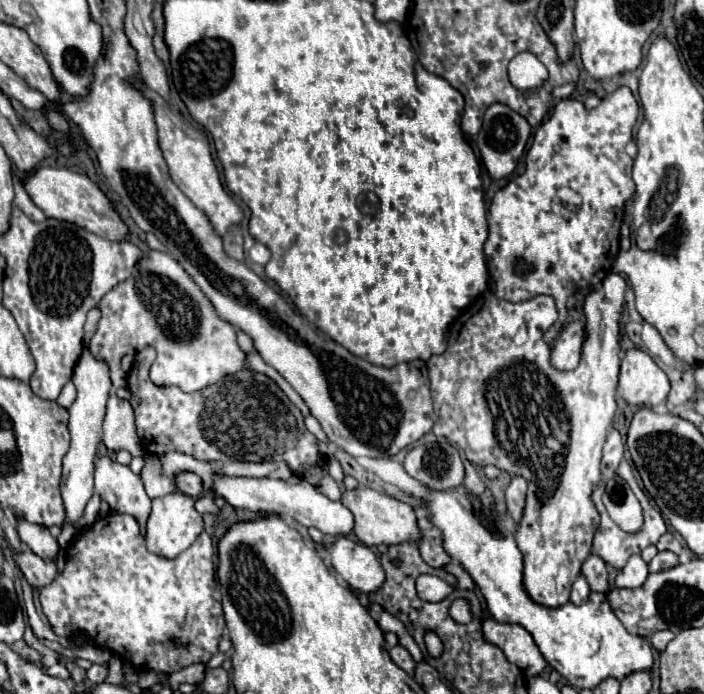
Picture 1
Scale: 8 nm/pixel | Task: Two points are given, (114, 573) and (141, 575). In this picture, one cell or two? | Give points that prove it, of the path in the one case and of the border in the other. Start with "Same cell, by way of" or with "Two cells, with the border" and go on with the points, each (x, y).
Same cell, by way of (117, 575)

